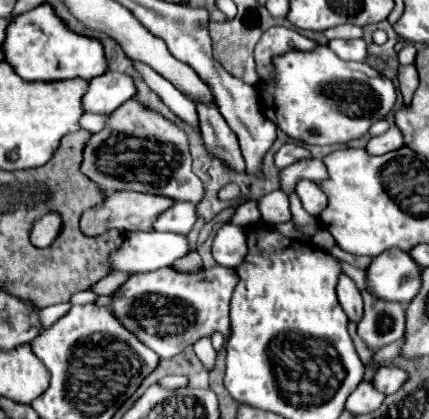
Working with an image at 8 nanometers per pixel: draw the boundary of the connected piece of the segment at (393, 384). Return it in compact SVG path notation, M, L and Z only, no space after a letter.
M394 365L378 367L378 371L374 375L374 385L382 393L390 395L390 393L396 393L406 383L406 379L408 379L408 373L404 369L400 369L400 367L394 367Z

